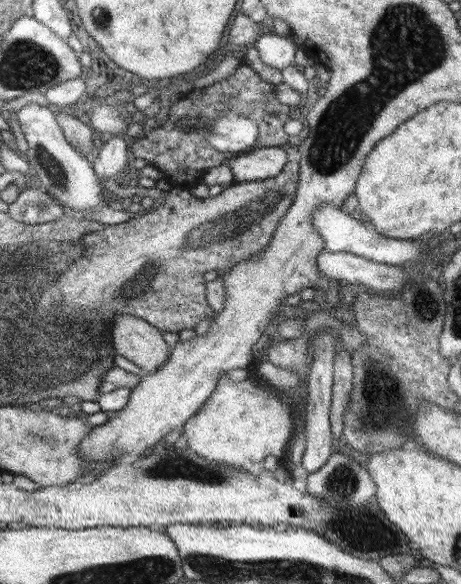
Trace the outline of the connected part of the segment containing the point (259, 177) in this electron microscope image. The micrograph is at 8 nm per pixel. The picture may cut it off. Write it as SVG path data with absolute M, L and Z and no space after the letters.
M282 147L260 148L227 158L223 164L231 172L233 183L258 182L278 175L287 163L286 154Z

